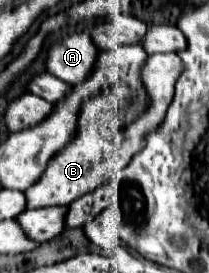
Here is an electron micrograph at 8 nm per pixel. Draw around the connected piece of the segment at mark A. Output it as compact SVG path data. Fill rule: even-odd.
M69 33L47 49L45 69L65 83L81 83L93 69L97 47L85 33Z

